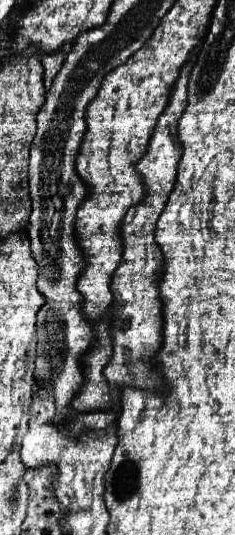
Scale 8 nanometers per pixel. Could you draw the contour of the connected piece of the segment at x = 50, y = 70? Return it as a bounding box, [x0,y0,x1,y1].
[40,51,66,91]

